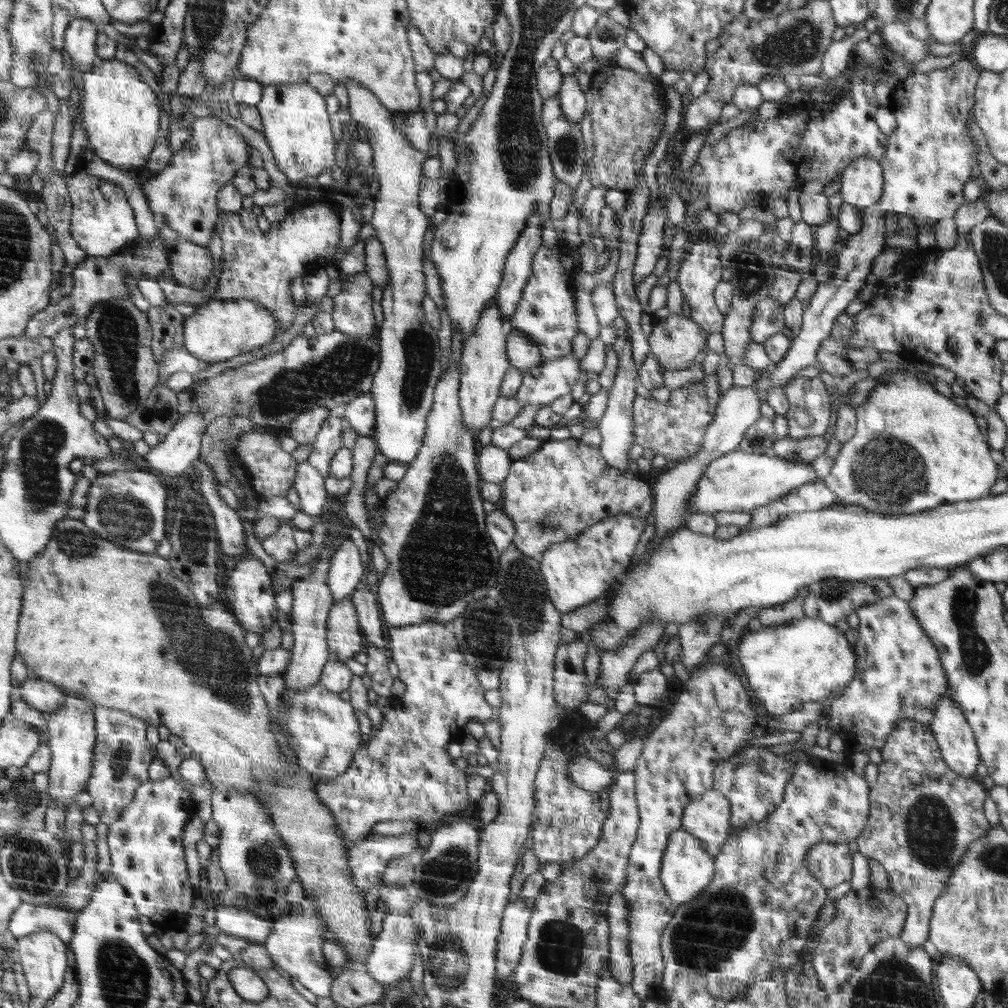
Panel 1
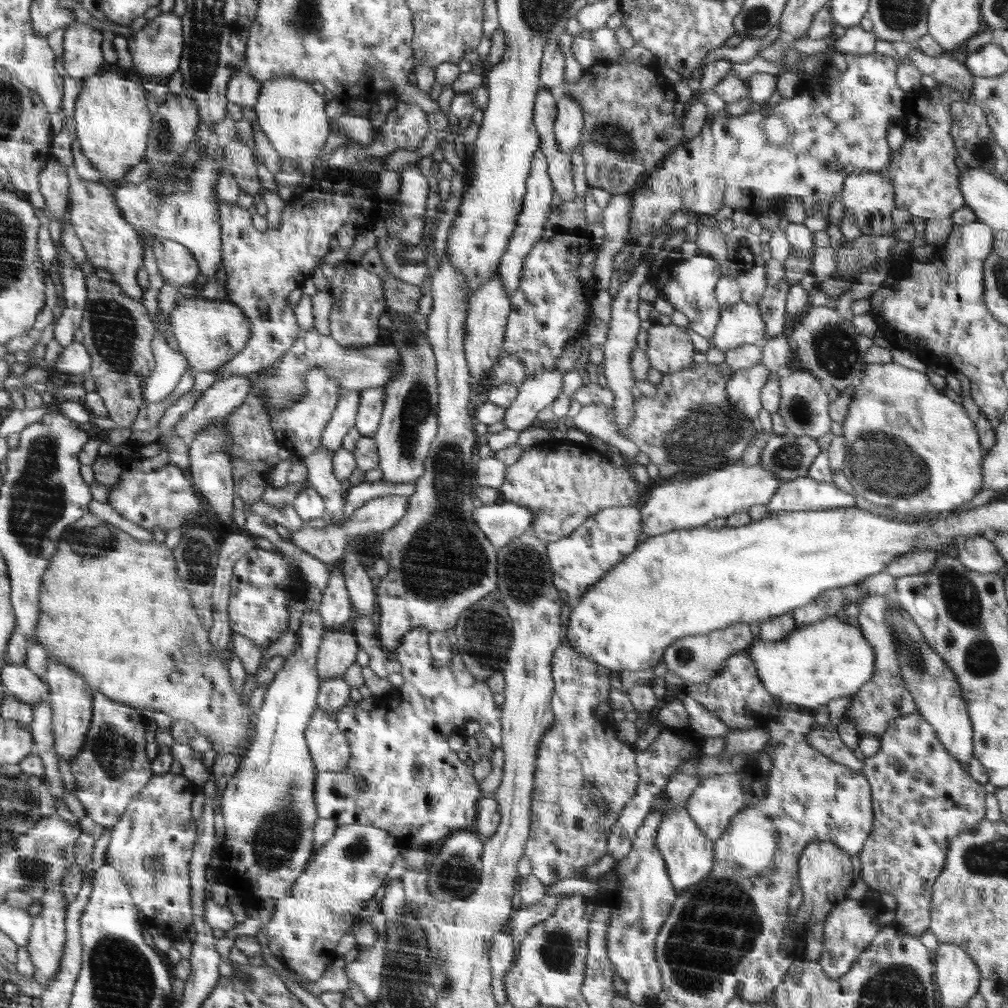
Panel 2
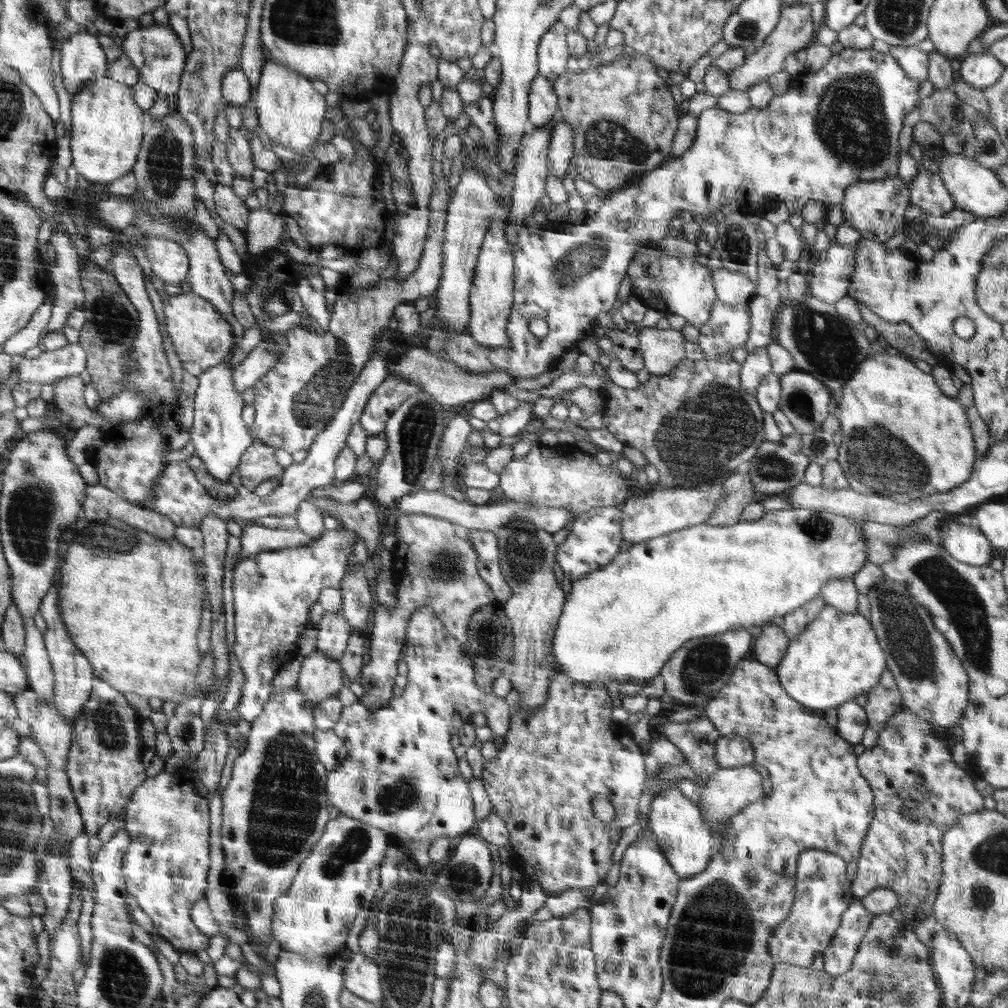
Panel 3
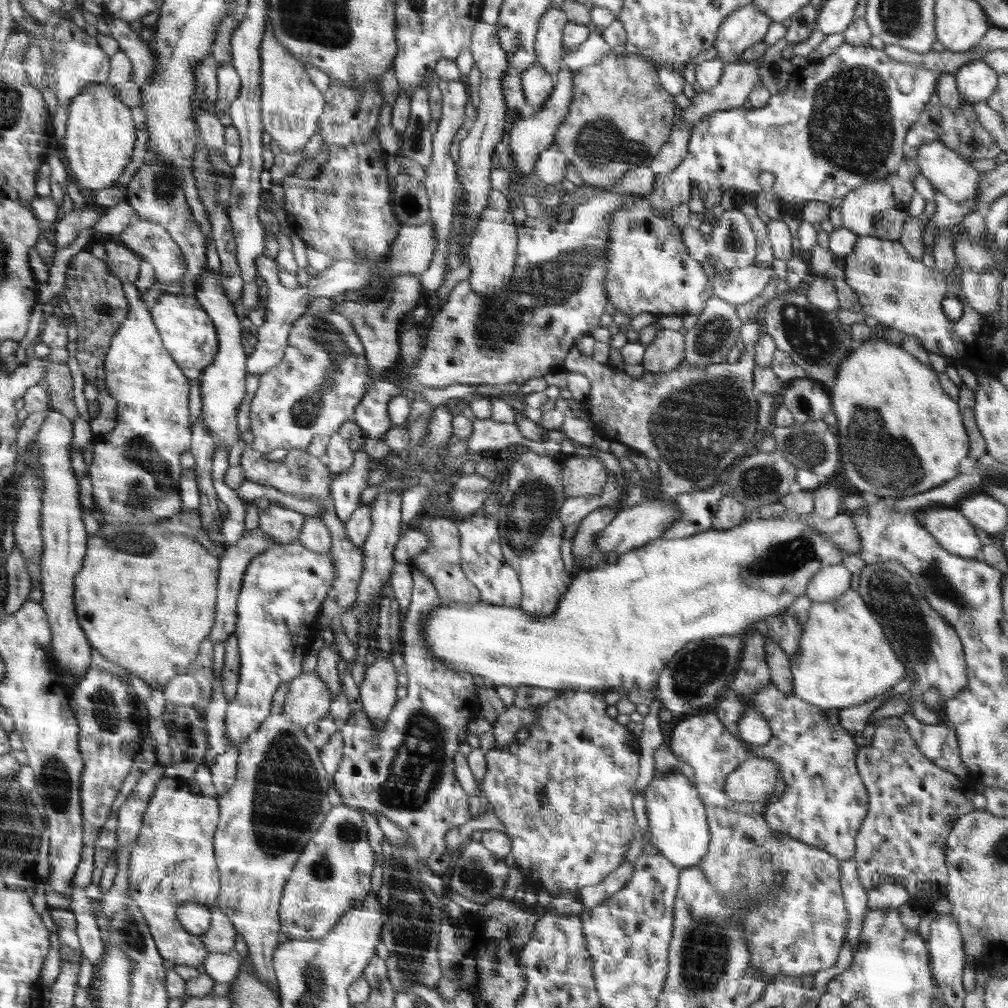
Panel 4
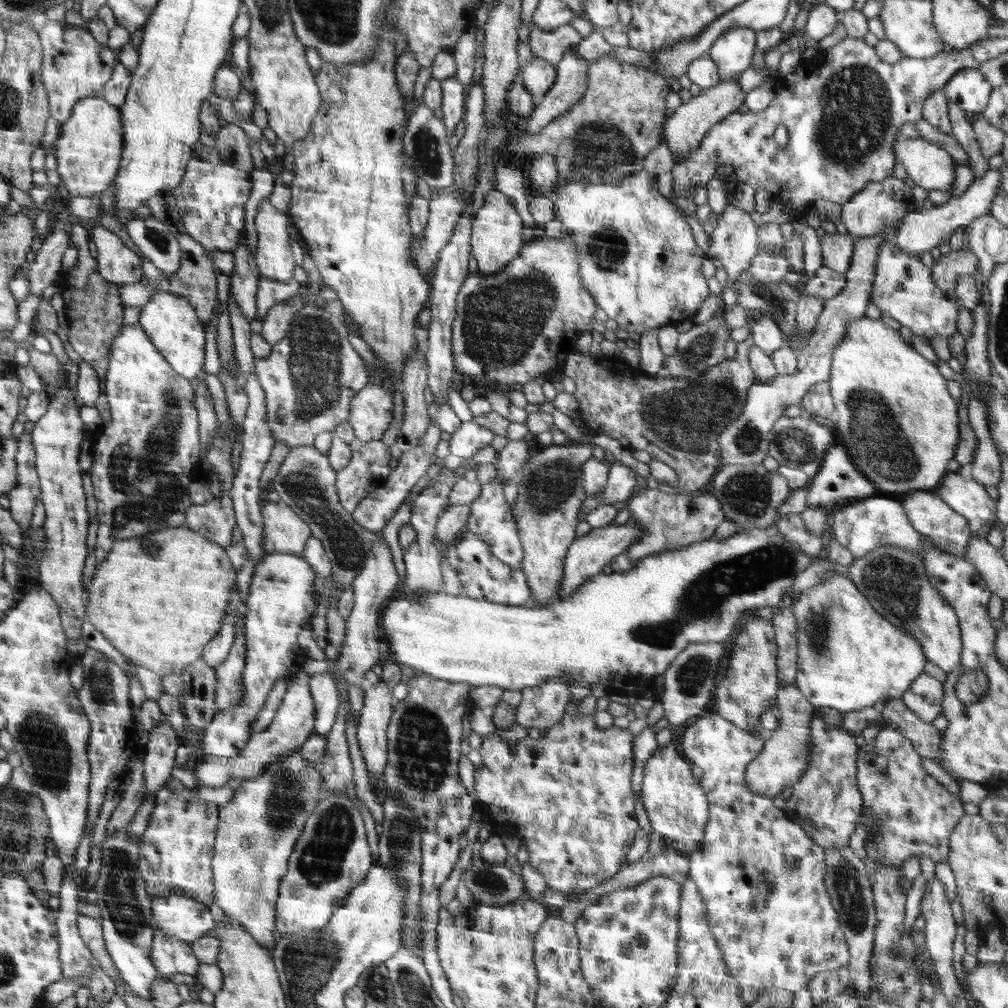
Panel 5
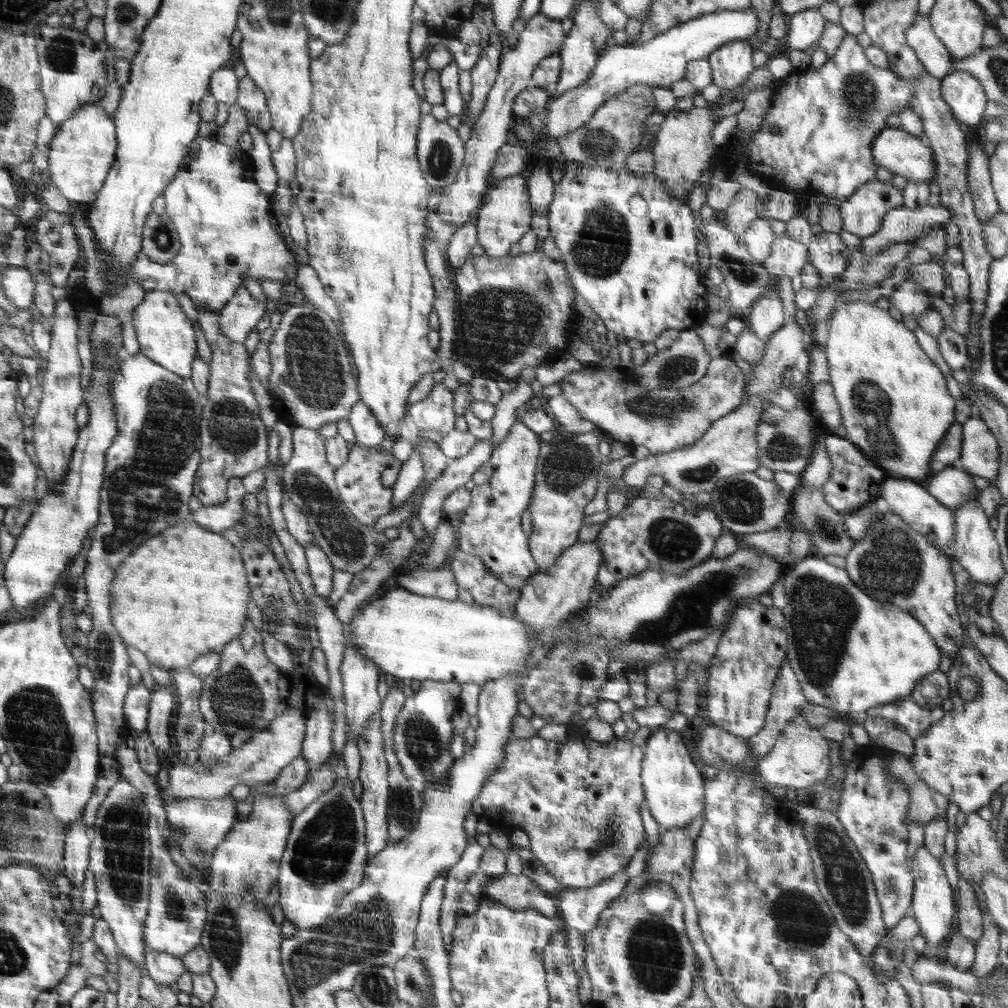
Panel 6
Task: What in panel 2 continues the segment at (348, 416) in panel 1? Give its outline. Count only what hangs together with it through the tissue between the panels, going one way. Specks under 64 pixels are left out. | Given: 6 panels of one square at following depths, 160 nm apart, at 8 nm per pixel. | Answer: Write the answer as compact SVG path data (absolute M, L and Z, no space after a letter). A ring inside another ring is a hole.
M384 387L360 392L355 427L360 432L361 437L372 437L377 432L384 404Z

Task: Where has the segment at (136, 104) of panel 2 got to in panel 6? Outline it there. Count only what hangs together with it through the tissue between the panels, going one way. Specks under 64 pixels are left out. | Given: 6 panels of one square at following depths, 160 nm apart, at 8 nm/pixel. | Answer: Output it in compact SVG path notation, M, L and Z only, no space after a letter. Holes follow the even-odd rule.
M100 104L86 105L58 125L48 152L49 182L73 203L92 203L97 200L97 194L117 158L116 122Z

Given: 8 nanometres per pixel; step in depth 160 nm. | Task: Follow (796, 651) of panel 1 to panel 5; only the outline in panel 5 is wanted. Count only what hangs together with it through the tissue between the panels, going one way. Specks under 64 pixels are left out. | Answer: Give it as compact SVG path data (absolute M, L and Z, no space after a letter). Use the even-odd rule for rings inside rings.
M829 572L820 585L800 592L793 611L797 622L797 675L795 684L812 706L836 709L843 713L877 707L878 701L900 698L915 678L923 673L927 660L922 647L905 630L878 614L849 577Z

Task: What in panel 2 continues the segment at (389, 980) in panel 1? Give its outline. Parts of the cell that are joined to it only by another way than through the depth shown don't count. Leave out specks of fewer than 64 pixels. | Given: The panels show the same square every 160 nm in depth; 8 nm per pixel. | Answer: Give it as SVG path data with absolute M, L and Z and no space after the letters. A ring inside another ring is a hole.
M379 937L373 945L363 947L356 959L346 967L347 975L364 992L369 1006L375 1006L378 1003L386 951L387 939Z

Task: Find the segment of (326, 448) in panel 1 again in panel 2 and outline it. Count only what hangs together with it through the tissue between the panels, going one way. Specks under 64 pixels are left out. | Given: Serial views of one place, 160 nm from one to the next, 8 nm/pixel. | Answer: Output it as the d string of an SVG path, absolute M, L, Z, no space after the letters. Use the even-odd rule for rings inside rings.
M320 444L315 452L310 456L304 458L306 462L307 480L312 483L314 490L319 492L319 495L324 499L325 514L330 518L332 525L341 525L347 518L343 513L343 506L345 505L345 483L335 477L333 471L333 454L328 452L324 446Z

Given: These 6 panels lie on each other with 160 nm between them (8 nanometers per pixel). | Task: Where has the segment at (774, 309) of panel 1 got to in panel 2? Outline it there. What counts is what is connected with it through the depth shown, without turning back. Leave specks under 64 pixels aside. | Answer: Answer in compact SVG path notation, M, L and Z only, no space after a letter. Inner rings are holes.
M738 302L730 309L722 309L720 322L718 322L717 329L714 330L714 335L712 335L711 339L714 341L714 348L724 353L742 344L755 345L756 342L766 339L764 320L760 316L760 310L758 310L757 305Z

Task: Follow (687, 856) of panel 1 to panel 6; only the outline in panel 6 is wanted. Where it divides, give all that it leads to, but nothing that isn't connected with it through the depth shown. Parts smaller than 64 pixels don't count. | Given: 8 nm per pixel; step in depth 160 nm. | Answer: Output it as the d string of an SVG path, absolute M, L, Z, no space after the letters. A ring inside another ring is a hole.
M663 726L650 734L642 765L642 779L645 782L646 806L660 827L666 830L682 829L704 812L704 778L692 762L680 731Z

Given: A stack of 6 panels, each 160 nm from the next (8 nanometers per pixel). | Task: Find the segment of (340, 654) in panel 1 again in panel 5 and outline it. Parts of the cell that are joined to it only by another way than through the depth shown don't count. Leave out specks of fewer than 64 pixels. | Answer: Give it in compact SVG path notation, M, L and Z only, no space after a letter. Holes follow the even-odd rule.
M304 670L286 680L287 689L280 706L275 710L274 720L265 731L253 734L238 756L228 758L207 755L200 764L190 764L189 767L194 770L198 778L198 788L218 789L226 786L230 780L238 780L242 783L248 778L256 778L256 775L259 775L266 765L276 762L284 755L299 752L303 742L310 736L310 733L314 732L315 728L316 712L310 688L311 680L312 677Z

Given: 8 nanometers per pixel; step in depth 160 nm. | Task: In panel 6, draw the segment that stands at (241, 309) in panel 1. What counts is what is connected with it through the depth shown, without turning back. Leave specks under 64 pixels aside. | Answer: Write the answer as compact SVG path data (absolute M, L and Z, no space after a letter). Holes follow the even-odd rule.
M158 288L152 289L146 294L144 301L134 309L132 325L140 344L140 353L150 357L152 362L160 364L166 370L183 378L190 377L196 354L196 338L192 322L186 318L182 308L178 306L178 300L172 296L172 292L162 292Z

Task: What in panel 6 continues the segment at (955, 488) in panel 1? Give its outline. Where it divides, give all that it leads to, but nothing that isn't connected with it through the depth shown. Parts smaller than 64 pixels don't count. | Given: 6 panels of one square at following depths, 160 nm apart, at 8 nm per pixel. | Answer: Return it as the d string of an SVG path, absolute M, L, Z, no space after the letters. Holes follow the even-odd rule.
M863 301L839 303L827 321L828 338L824 344L824 354L827 356L827 366L829 372L829 384L832 386L833 393L837 398L842 426L846 428L846 436L843 438L854 444L864 457L879 466L886 472L889 477L908 478L917 482L924 482L931 474L931 458L934 455L934 450L940 445L942 439L947 433L947 430L955 422L954 408L956 408L955 399L950 395L947 388L947 381L938 366L930 360L922 351L914 332L908 330L903 322L897 322L890 317L889 312L885 312L877 308L876 304L866 303Z

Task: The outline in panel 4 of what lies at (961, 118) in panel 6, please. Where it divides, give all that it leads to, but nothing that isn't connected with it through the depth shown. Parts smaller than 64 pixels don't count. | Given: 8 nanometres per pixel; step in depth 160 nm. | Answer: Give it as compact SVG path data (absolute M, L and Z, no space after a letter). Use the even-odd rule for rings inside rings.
M982 59L962 65L954 76L962 102L971 106L994 92L999 77Z

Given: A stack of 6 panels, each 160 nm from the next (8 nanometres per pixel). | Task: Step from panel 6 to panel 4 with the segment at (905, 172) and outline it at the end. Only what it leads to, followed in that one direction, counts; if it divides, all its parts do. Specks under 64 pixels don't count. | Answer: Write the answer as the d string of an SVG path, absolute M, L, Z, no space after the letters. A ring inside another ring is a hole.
M941 141L929 142L918 147L916 164L920 176L930 181L932 187L939 190L954 202L974 202L979 195L979 173L971 160L962 158Z

